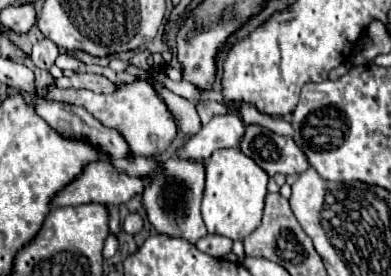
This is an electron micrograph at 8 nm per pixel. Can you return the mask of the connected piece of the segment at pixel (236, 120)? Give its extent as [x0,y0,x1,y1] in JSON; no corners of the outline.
[179,112,245,162]

